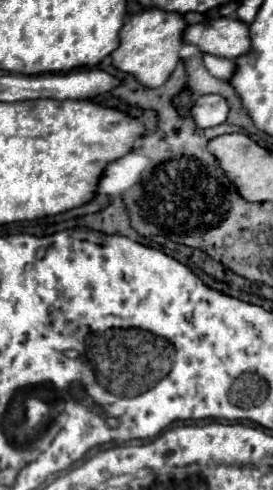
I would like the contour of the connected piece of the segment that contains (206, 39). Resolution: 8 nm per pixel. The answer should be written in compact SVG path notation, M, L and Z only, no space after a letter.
M218 17L212 23L188 25L184 41L200 47L204 53L224 59L238 59L240 55L246 55L252 45L248 25L230 17Z

